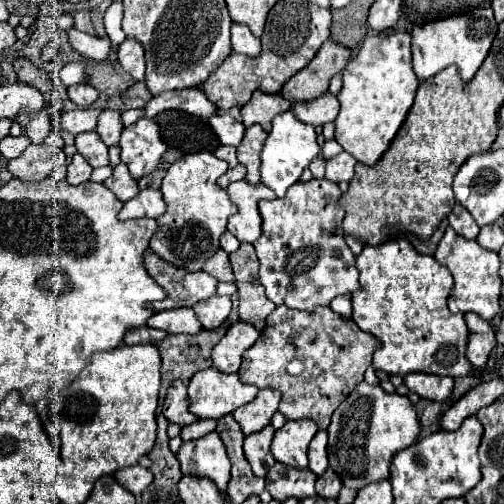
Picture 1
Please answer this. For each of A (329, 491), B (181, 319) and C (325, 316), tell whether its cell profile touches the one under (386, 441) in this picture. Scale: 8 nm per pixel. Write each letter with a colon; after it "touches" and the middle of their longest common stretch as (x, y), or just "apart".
A: touches (336, 474)
B: apart
C: touches (341, 402)

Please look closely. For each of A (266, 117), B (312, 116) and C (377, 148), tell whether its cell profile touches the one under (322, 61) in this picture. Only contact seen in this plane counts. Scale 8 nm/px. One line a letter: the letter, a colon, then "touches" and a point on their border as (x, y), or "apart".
A: touches (285, 98)
B: touches (311, 99)
C: touches (348, 62)

